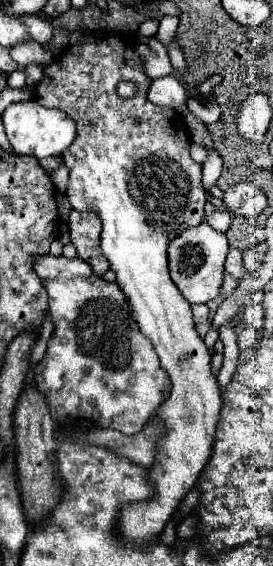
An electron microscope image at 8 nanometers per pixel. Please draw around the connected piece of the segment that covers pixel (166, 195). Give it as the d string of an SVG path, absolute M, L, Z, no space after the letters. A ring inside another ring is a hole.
M101 28L89 36L85 42L77 42L59 54L59 60L43 66L43 78L35 88L35 102L47 108L59 108L67 112L77 124L77 138L63 152L65 166L69 168L67 198L75 210L87 210L101 218L103 240L101 250L109 260L111 270L117 274L117 284L129 298L133 316L139 330L153 342L163 370L171 378L171 394L167 402L159 408L157 418L165 422L165 436L151 466L151 478L157 494L153 500L137 502L125 506L119 516L119 530L137 546L153 542L165 528L169 516L179 506L183 496L195 486L203 466L211 458L213 436L221 412L221 394L215 376L211 374L211 352L195 330L191 318L191 304L185 302L183 294L177 290L169 278L167 268L167 244L177 230L185 226L197 226L203 222L203 208L207 202L205 190L201 186L201 166L189 156L191 140L185 130L183 116L173 110L163 110L147 100L151 78L145 74L145 62L139 54L133 54L129 44L121 34L111 28ZM119 80L131 80L137 84L137 94L131 100L121 100L115 92Z

